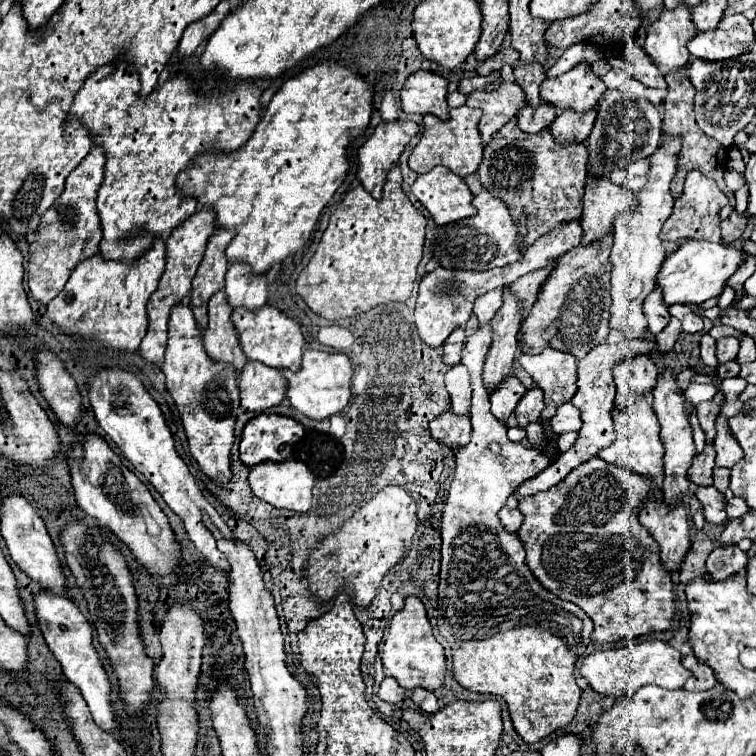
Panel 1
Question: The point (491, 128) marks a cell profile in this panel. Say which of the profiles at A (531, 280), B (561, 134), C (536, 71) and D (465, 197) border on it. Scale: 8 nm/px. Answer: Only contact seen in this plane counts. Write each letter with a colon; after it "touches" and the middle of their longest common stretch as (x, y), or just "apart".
A: apart
B: apart
C: touches (523, 91)
D: apart

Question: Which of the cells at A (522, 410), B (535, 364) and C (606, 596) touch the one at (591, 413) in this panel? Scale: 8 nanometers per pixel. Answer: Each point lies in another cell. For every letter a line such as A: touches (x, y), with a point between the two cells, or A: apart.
A: apart
B: touches (576, 380)
C: touches (561, 479)

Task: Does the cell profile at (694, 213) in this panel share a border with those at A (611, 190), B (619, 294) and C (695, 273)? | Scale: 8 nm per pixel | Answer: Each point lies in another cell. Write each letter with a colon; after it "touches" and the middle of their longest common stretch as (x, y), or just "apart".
A: apart
B: touches (662, 228)
C: touches (695, 238)

